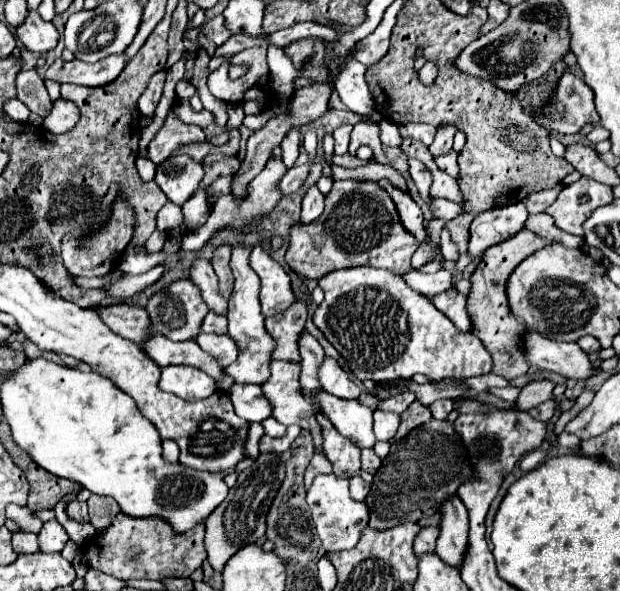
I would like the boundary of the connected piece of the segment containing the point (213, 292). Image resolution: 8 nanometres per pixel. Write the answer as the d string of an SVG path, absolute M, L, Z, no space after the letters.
M196 259L192 267L192 283L200 287L202 297L208 305L208 309L216 315L228 313L228 299L222 299L218 293L218 277L212 269L212 265L206 259Z

